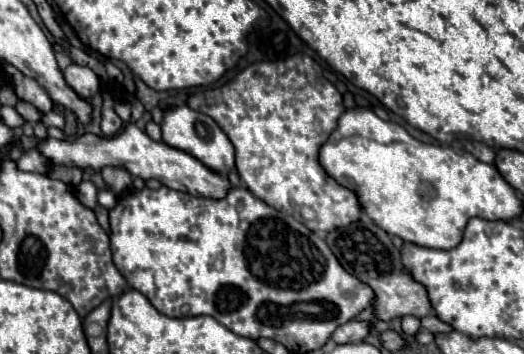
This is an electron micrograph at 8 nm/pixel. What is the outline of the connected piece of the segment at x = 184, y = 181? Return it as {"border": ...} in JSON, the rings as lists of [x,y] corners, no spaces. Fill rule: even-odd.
{"border":[[[135,123],[125,125],[125,129],[115,135],[115,137],[95,137],[95,135],[83,135],[73,143],[67,141],[57,141],[57,139],[47,139],[41,145],[41,153],[51,159],[53,163],[59,165],[73,165],[73,167],[93,167],[93,169],[101,169],[105,165],[121,165],[125,167],[131,175],[141,177],[141,179],[157,179],[163,185],[167,185],[169,189],[175,191],[183,191],[195,197],[209,197],[209,199],[225,199],[227,193],[231,191],[231,181],[229,177],[209,169],[207,165],[203,165],[197,157],[179,151],[175,147],[169,147],[165,143],[157,143],[153,141],[147,133],[143,133]]]}

